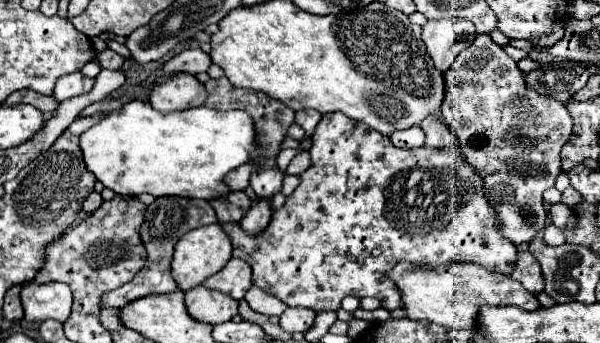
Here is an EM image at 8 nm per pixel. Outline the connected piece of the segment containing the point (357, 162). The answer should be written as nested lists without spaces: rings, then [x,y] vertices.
[[[330,113],[330,115],[322,117],[322,121],[316,127],[316,133],[312,135],[310,157],[312,157],[312,163],[300,175],[300,185],[294,189],[294,193],[290,197],[286,197],[286,203],[272,213],[272,221],[270,221],[270,227],[266,227],[266,235],[246,235],[244,231],[240,231],[238,223],[222,225],[222,229],[228,233],[230,241],[232,241],[234,257],[246,259],[246,263],[252,267],[254,285],[258,285],[258,287],[266,289],[268,293],[276,295],[288,307],[308,307],[316,313],[338,311],[342,299],[348,297],[348,295],[354,295],[358,299],[376,297],[382,303],[382,307],[388,309],[388,311],[402,309],[404,303],[402,303],[400,291],[394,285],[394,281],[388,277],[388,271],[400,261],[408,261],[408,263],[412,263],[412,267],[428,267],[428,269],[436,269],[440,265],[450,265],[450,263],[456,261],[456,263],[476,263],[476,265],[480,265],[488,271],[502,273],[502,275],[510,275],[514,271],[516,259],[518,259],[518,249],[508,239],[502,239],[502,235],[498,235],[498,231],[494,231],[494,213],[490,211],[490,205],[486,203],[486,197],[484,197],[484,191],[482,191],[482,179],[478,179],[478,175],[474,175],[472,167],[462,159],[462,155],[458,153],[456,147],[452,147],[452,149],[430,149],[430,147],[424,145],[418,151],[400,151],[398,147],[394,147],[390,143],[388,137],[380,135],[378,131],[368,127],[366,123],[348,119],[344,113]]]

